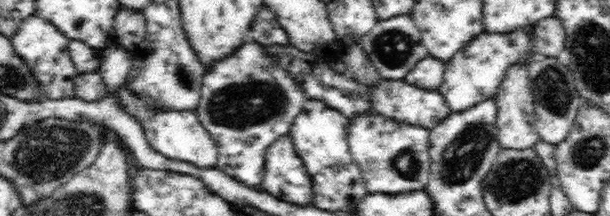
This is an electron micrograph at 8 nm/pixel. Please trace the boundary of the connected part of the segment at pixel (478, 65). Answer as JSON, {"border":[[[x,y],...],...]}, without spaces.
{"border":[[[527,27],[517,29],[514,33],[486,33],[479,34],[460,52],[457,52],[445,64],[444,80],[438,87],[438,92],[445,97],[446,104],[453,113],[467,110],[478,102],[496,97],[497,90],[504,82],[505,73],[512,65],[524,64],[531,61],[534,54],[530,44],[531,34]]]}

